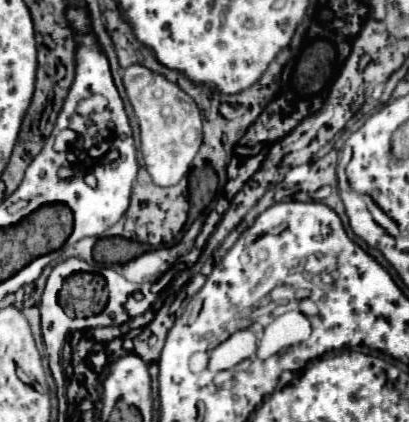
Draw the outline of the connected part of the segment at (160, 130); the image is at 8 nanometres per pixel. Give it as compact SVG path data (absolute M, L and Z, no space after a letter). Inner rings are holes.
M133 64L123 72L123 86L129 102L139 118L141 128L141 154L145 158L147 172L157 186L173 186L187 172L203 142L201 114L191 96L167 82L163 76L149 72L147 68Z

